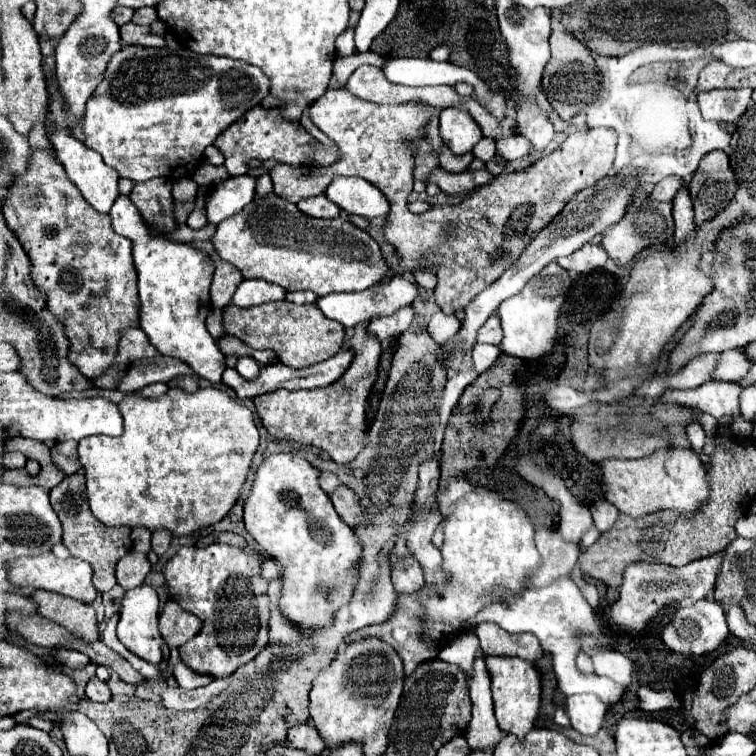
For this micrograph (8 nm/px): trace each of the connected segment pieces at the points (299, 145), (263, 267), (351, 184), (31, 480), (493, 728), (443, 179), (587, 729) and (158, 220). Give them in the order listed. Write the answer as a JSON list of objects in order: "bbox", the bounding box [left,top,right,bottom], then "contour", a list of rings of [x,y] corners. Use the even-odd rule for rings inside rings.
[{"bbox":[214,105,312,177],"contour":[[[258,105],[250,111],[246,111],[230,127],[226,127],[222,131],[222,135],[216,137],[214,145],[224,153],[224,157],[226,157],[224,167],[228,169],[230,177],[236,177],[236,175],[246,173],[246,161],[250,161],[250,159],[260,159],[260,161],[276,159],[276,161],[284,161],[290,165],[308,165],[310,151],[306,147],[308,147],[310,139],[312,139],[312,135],[308,135],[302,125],[284,121],[280,117],[278,109],[264,109]]]},{"bbox":[210,193,388,297],"contour":[[[276,193],[254,197],[254,201],[250,201],[250,205],[246,205],[238,215],[220,223],[210,241],[216,247],[220,259],[232,263],[244,275],[244,279],[264,279],[280,285],[286,291],[314,291],[318,297],[330,293],[364,291],[376,285],[388,269],[378,243],[366,231],[354,227],[342,217],[332,221],[312,219],[300,213],[294,203],[278,197]]]},{"bbox":[326,177,390,219],"contour":[[[334,177],[326,189],[326,197],[346,213],[368,219],[386,217],[390,211],[386,197],[360,177]]]},{"bbox":[16,463,64,489],"contour":[[[52,463],[42,465],[42,471],[40,471],[38,477],[30,477],[26,473],[26,469],[16,471],[16,485],[38,485],[38,487],[44,487],[44,489],[52,489],[62,479],[64,479],[64,473],[58,467],[54,467]],[[20,475],[22,475],[22,479],[20,479]]]},{"bbox":[464,655,502,749],"contour":[[[484,655],[476,657],[472,669],[470,699],[472,699],[472,721],[464,737],[472,749],[494,749],[502,739],[502,729],[498,727],[492,709],[490,675],[484,665]]]},{"bbox":[430,169,492,195],"contour":[[[436,169],[430,173],[432,183],[436,183],[446,195],[458,195],[468,193],[474,187],[480,187],[492,179],[492,173],[488,169],[476,169],[476,171],[464,171],[464,173],[448,173],[444,169]]]},{"bbox":[566,695,606,735],"contour":[[[570,695],[566,699],[566,713],[576,731],[594,735],[604,723],[606,705],[596,695]]]},{"bbox":[130,177,176,233],"contour":[[[156,177],[144,183],[136,183],[130,193],[132,203],[138,207],[142,217],[156,225],[162,233],[168,233],[176,227],[172,207],[172,181],[166,177]]]}]

